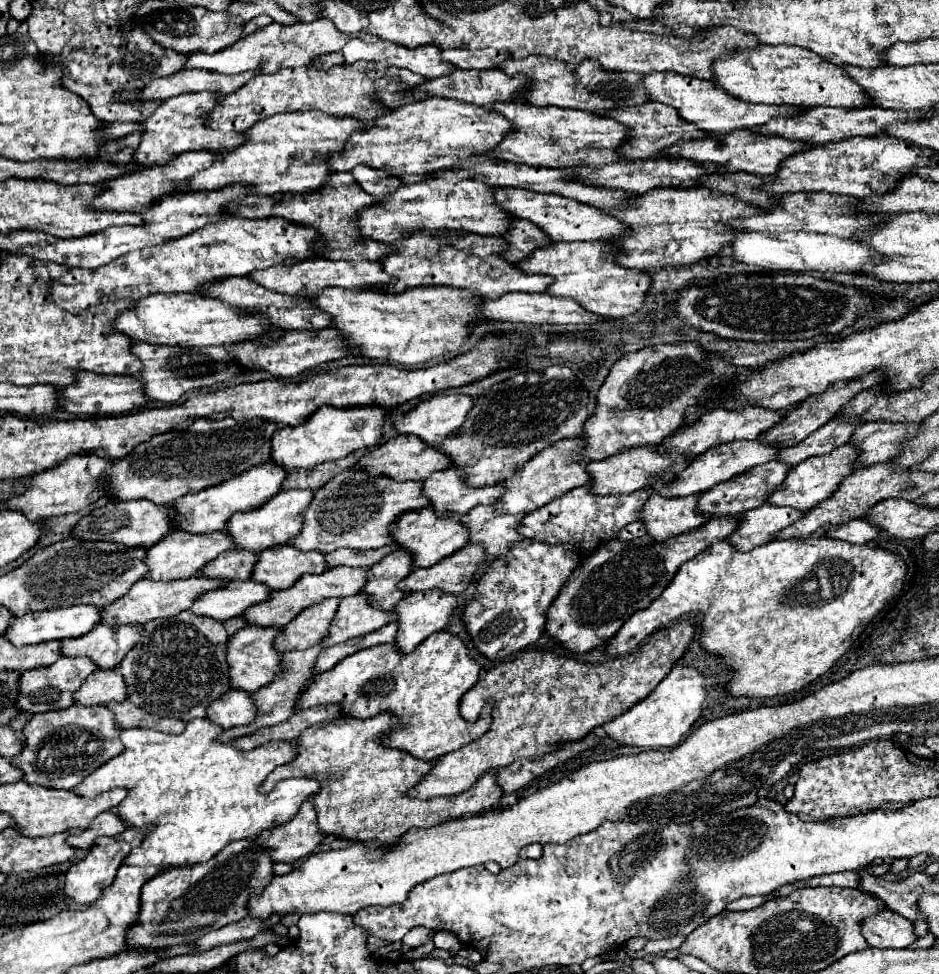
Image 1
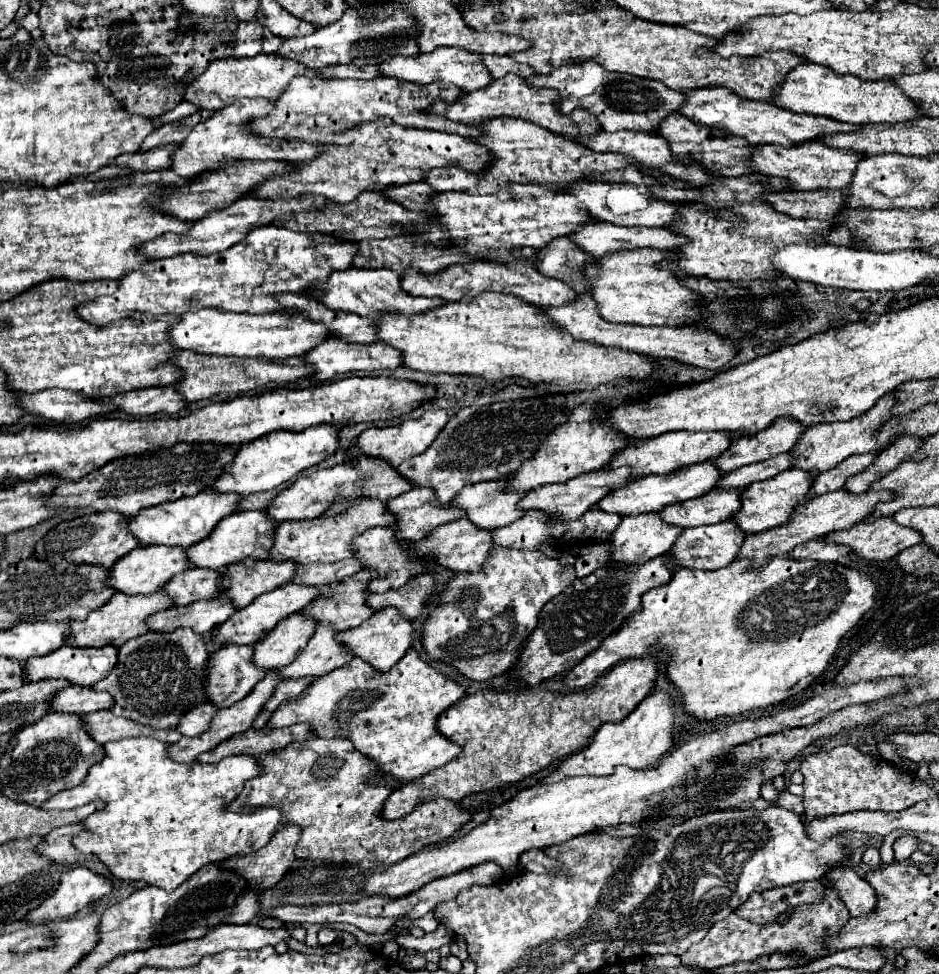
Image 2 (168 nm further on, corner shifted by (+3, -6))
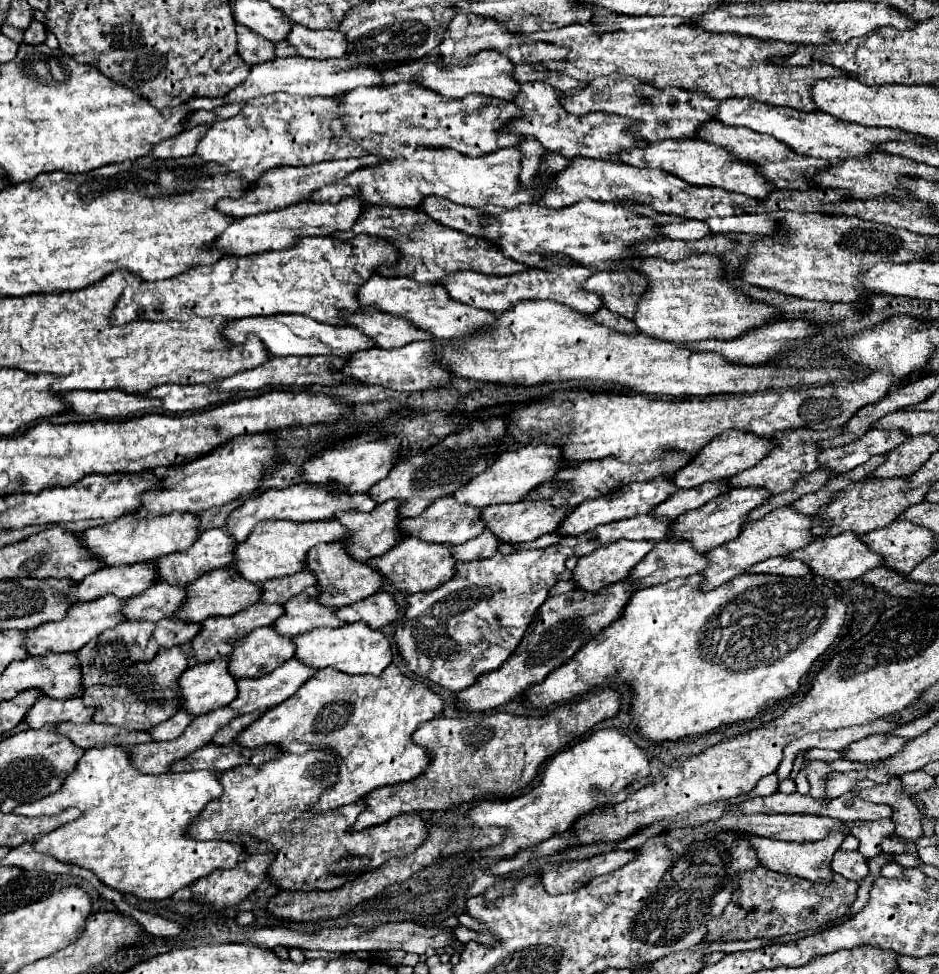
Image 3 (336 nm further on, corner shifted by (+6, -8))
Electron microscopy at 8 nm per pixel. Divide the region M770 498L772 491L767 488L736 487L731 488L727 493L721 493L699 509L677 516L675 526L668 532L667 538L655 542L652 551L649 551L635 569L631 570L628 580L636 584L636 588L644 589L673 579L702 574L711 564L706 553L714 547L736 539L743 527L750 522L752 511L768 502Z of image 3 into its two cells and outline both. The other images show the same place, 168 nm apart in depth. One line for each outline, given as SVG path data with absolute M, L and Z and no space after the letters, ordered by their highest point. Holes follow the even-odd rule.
M731 488L727 493L721 493L709 503L705 503L703 507L677 516L675 526L668 532L667 538L688 539L695 546L695 550L706 554L714 547L722 546L724 543L736 539L741 534L743 527L750 522L752 511L768 502L770 498L772 498L772 491L767 488Z
M665 538L655 542L652 551L631 570L628 580L636 584L636 588L644 589L673 579L702 574L709 564L709 557L695 550L688 539Z

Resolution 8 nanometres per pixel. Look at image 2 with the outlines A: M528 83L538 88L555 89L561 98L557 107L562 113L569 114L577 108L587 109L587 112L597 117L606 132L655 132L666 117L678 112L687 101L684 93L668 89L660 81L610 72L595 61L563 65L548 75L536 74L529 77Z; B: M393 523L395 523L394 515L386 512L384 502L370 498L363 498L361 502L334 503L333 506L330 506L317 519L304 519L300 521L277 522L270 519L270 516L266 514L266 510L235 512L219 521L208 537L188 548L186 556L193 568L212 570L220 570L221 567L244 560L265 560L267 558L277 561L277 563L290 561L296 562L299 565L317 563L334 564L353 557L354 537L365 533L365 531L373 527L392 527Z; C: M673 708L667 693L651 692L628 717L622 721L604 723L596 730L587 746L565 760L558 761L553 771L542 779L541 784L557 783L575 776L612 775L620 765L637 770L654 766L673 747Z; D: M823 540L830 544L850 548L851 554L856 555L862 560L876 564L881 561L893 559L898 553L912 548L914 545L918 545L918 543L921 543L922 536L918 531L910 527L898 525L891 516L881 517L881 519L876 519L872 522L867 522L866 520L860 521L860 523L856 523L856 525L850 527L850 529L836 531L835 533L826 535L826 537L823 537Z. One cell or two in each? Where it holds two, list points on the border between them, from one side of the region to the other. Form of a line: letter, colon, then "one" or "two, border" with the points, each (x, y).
A: one
B: two, border (278, 522), (273, 529), (272, 543), (267, 551), (267, 557)
C: one
D: one

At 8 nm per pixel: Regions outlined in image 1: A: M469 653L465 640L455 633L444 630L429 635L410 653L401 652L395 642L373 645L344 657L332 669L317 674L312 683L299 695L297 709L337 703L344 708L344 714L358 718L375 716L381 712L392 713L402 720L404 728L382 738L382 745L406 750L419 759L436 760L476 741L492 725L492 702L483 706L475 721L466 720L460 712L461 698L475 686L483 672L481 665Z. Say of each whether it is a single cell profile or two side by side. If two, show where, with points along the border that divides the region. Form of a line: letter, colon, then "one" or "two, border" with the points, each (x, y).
A: one

